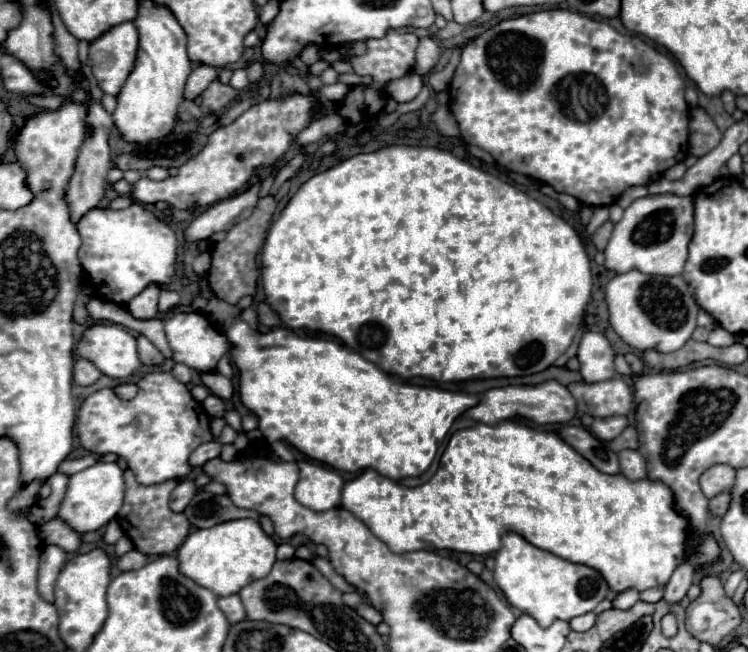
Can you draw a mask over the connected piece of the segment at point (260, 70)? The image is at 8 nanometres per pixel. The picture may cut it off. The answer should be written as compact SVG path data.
M258 61L250 63L248 79L250 79L250 83L260 83L260 85L264 83L264 67L262 67L262 63L258 63Z

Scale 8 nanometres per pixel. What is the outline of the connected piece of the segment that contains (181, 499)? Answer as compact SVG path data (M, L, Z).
M184 479L178 483L178 487L172 491L172 499L170 499L170 507L174 511L184 511L186 505L192 501L192 497L196 495L196 483L192 479Z

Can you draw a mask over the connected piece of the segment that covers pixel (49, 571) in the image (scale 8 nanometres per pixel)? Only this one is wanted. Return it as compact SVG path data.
M44 545L38 571L38 591L46 601L54 601L54 585L66 565L66 551L58 545Z

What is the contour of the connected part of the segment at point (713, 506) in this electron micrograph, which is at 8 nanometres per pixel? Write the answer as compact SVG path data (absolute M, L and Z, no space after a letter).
M720 493L716 497L710 499L710 511L716 517L722 517L728 511L728 503L730 503L730 493Z

